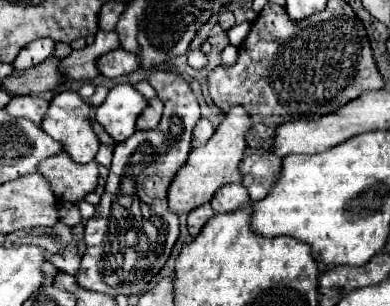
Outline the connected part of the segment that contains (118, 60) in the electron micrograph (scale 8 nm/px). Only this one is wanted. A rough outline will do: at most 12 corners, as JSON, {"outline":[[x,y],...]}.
{"outline":[[125,49],[99,59],[101,75],[111,79],[141,69],[135,53]]}

